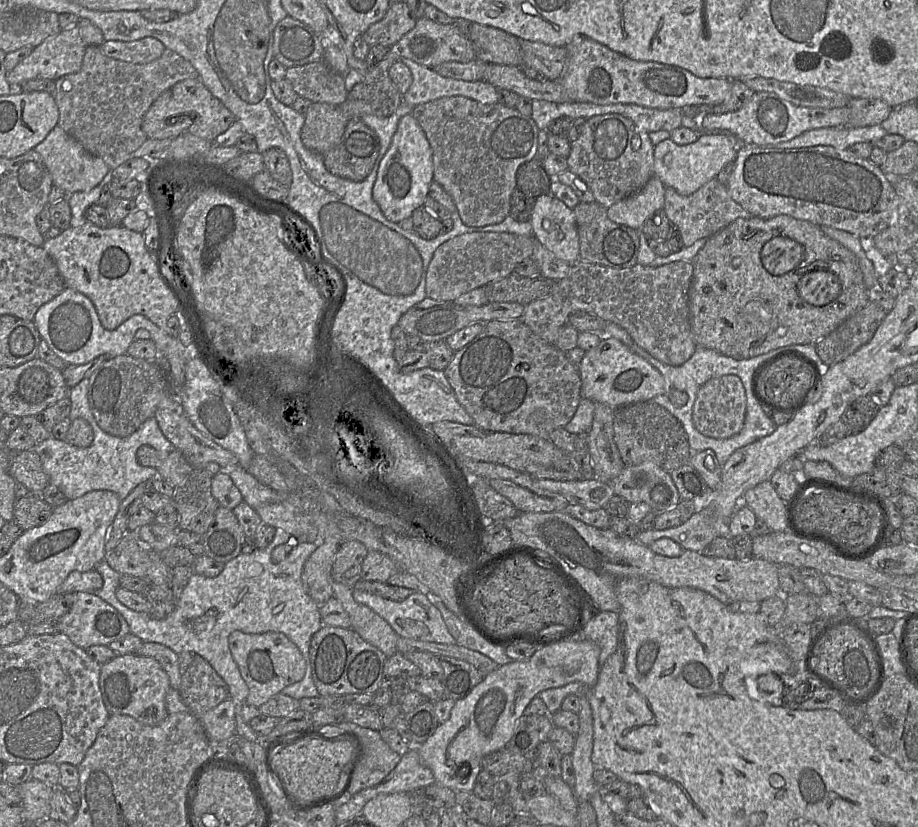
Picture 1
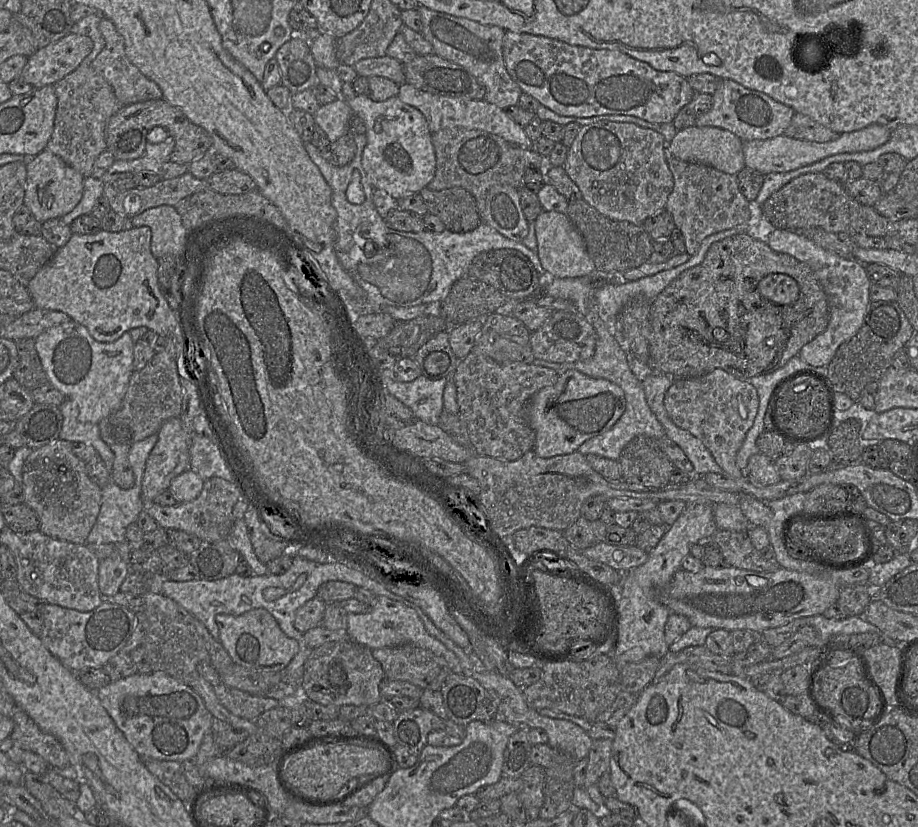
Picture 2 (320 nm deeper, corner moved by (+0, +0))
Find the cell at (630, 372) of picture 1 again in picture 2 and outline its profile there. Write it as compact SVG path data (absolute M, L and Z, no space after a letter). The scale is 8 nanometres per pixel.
M567 370L557 381L536 392L526 404L526 421L535 433L534 452L541 458L570 454L587 440L611 429L626 408L623 390L616 384L600 378L592 378L578 370Z

